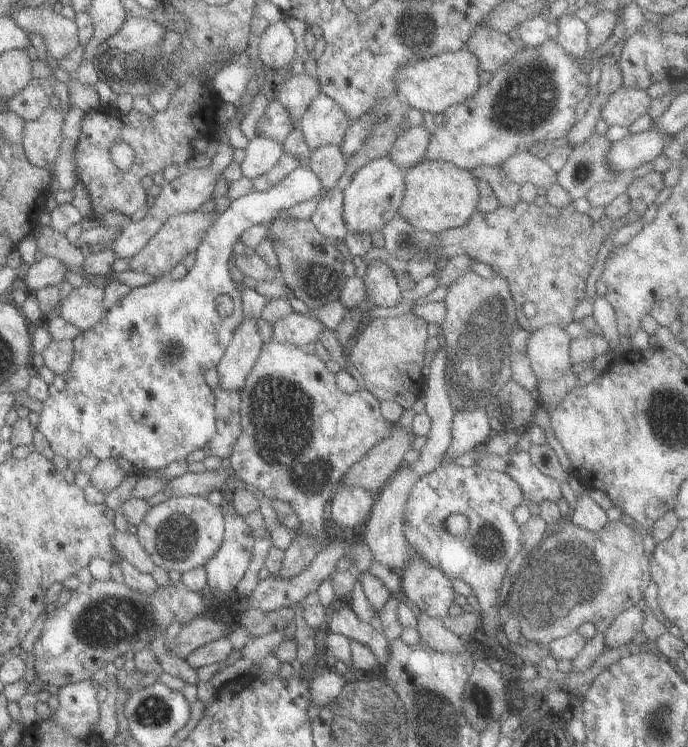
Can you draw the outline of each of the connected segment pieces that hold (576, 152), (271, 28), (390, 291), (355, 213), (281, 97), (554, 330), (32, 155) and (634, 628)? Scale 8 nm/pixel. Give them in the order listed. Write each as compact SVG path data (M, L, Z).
M593 134L569 153L565 164L556 172L556 183L572 199L584 197L597 182L611 180L615 171L605 162L610 141Z
M282 19L269 22L259 34L257 58L261 65L285 70L297 55L293 35Z
M379 259L370 261L360 279L365 287L365 302L369 306L387 308L387 306L396 306L401 301L402 290L397 286L387 262Z
M387 155L374 158L351 175L349 184L342 191L342 219L347 232L351 234L373 234L381 230L386 222L396 215L404 190L404 169L397 168Z
M304 72L281 78L283 80L277 86L277 100L283 110L289 113L291 124L296 127L313 98L320 93L318 82Z
M545 325L529 333L525 354L537 381L557 380L572 368L570 336L557 325Z
M48 105L37 118L25 121L21 130L22 149L29 164L51 170L61 142L61 108Z
M636 605L617 614L602 632L606 648L617 648L627 644L641 630L643 611Z

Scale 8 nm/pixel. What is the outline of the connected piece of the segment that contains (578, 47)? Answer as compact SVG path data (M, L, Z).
M563 14L556 22L555 42L573 58L582 59L587 50L587 26L574 14Z

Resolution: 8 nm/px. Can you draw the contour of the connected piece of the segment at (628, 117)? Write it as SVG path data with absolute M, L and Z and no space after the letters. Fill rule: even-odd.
M619 88L609 95L609 100L601 106L601 119L607 126L628 127L649 108L650 98L645 89Z

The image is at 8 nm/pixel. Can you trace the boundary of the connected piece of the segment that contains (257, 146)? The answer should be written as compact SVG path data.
M255 135L244 148L244 158L240 163L241 177L251 180L261 176L275 166L283 153L282 145L277 140Z

